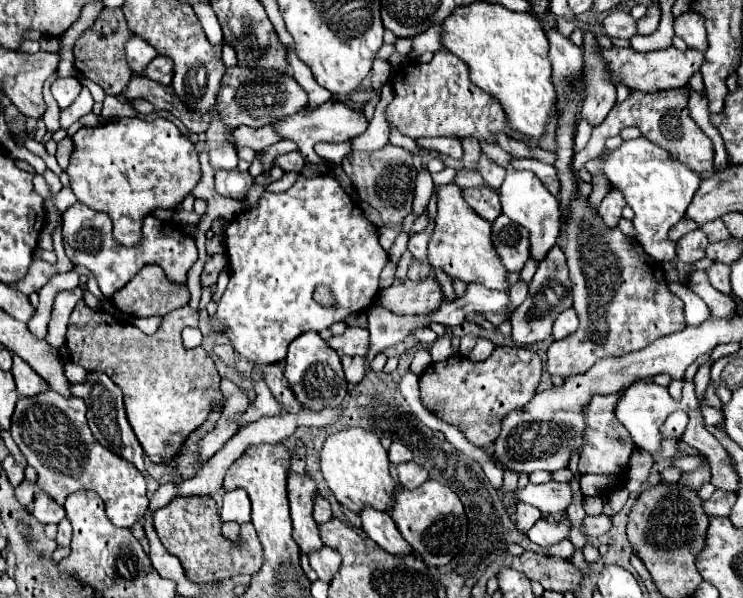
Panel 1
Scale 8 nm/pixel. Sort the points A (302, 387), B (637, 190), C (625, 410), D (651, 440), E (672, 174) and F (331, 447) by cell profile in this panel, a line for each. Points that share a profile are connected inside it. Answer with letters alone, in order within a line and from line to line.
A
B E
C D
F

